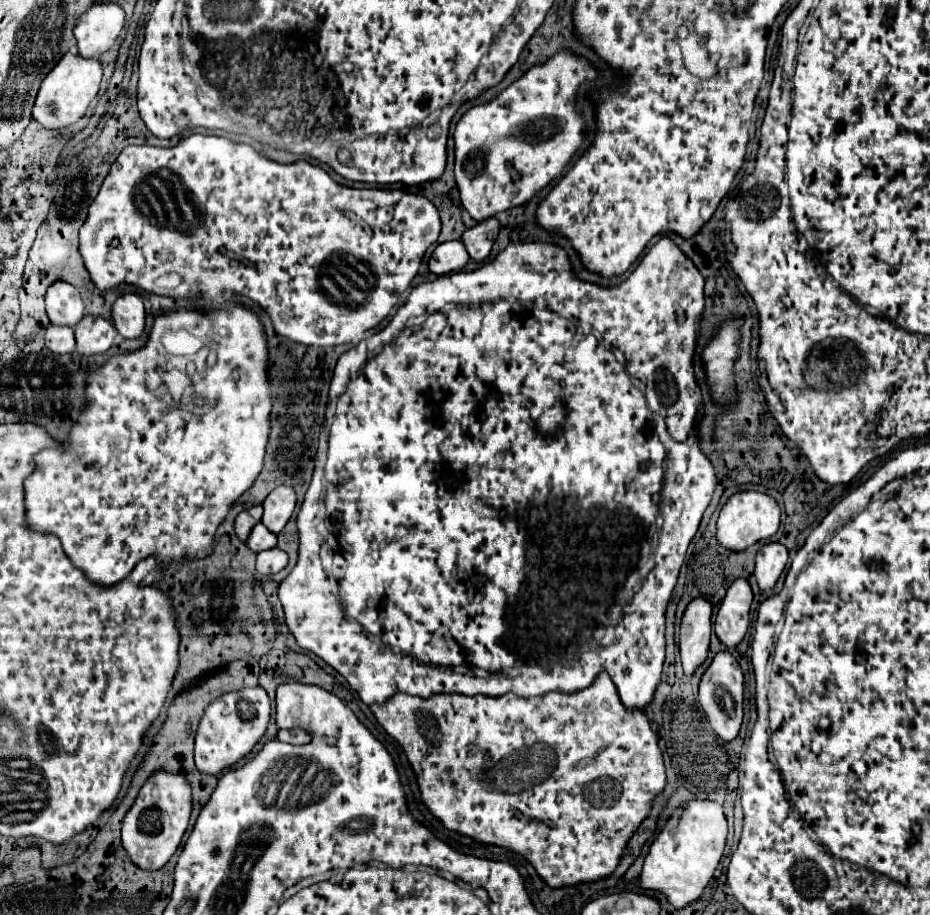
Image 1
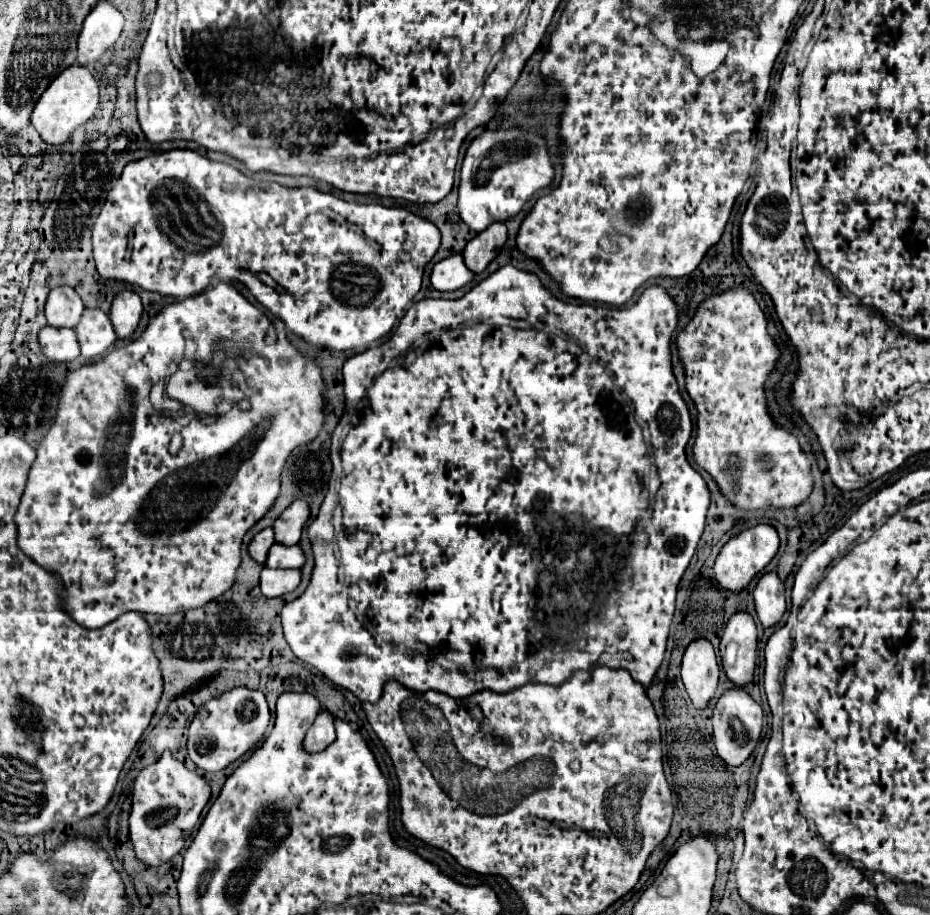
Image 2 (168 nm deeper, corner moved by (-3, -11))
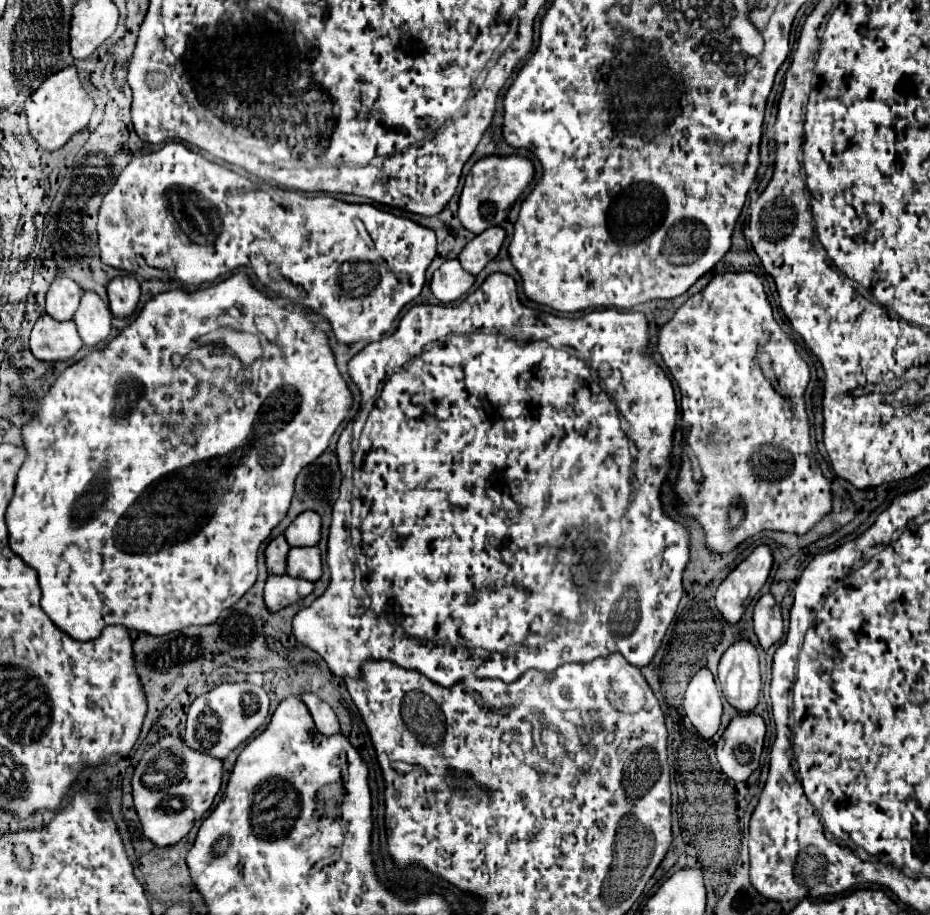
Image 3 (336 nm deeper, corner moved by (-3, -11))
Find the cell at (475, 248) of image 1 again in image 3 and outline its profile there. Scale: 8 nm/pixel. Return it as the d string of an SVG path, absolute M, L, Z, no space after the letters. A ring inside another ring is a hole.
M492 226L488 228L488 232L482 232L480 236L472 238L464 250L460 252L458 260L460 264L470 272L470 274L478 274L502 248L502 242L506 238L506 230L502 226Z

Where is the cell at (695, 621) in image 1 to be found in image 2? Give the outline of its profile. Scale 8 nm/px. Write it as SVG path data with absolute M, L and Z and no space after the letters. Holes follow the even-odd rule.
M694 640L682 660L682 682L692 704L704 710L716 694L718 688L718 660L714 648L708 640Z

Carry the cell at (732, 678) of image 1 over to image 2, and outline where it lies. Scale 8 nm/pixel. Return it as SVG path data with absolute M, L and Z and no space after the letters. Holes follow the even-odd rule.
M732 688L726 690L722 694L722 698L716 702L714 708L714 744L716 744L716 752L718 756L728 764L728 766L742 766L748 756L754 752L760 734L762 734L762 720L764 720L764 712L762 708L746 694L744 688Z

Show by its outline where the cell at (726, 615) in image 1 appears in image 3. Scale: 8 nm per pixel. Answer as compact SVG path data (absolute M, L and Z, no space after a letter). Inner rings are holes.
M738 638L720 658L718 682L726 700L738 712L750 712L760 696L760 668L756 646Z

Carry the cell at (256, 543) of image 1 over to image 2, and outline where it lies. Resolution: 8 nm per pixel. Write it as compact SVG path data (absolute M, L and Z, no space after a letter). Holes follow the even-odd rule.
M274 544L272 552L268 552L266 566L268 568L296 568L300 570L306 562L304 550L296 546L284 546L284 544Z

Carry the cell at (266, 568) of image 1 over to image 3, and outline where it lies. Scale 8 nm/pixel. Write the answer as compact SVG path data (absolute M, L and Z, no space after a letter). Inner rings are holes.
M270 574L264 586L264 600L272 612L278 612L280 608L304 598L312 590L314 590L314 584L308 580L296 580L286 574L284 576Z

